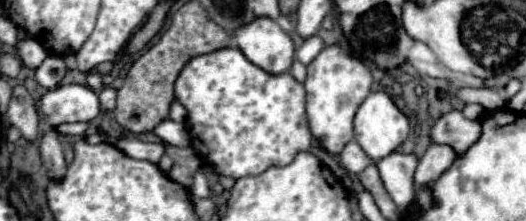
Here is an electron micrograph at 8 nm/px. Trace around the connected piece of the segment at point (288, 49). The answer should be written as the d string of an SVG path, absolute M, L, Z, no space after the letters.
M257 18L235 32L239 50L269 74L289 72L295 56L293 40L271 18Z

